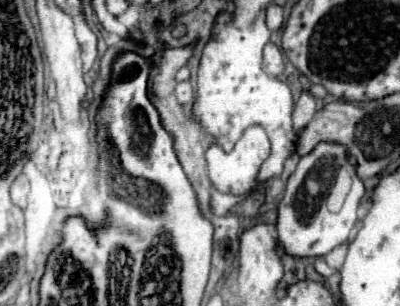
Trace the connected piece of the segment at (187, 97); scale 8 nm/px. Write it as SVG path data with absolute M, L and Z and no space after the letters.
M182 81L182 83L176 85L176 99L178 99L182 105L194 101L194 91L192 91L190 81Z

